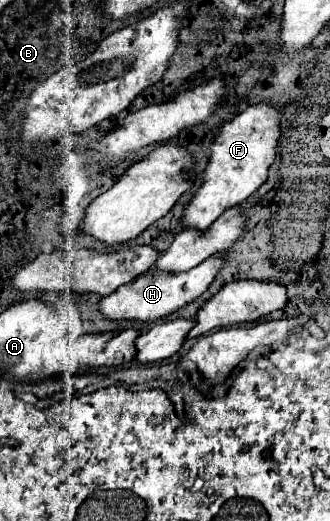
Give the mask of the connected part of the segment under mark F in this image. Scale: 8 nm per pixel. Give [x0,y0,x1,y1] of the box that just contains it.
[184,101,280,229]

